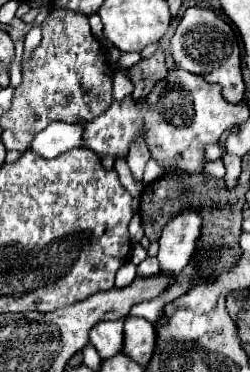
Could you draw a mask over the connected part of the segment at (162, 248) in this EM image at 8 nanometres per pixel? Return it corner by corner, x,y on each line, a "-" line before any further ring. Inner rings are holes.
195,207
183,209
177,217
173,217
159,239
159,263
161,271
171,273
177,277
183,267
189,263
195,247
197,237
201,233
201,215

